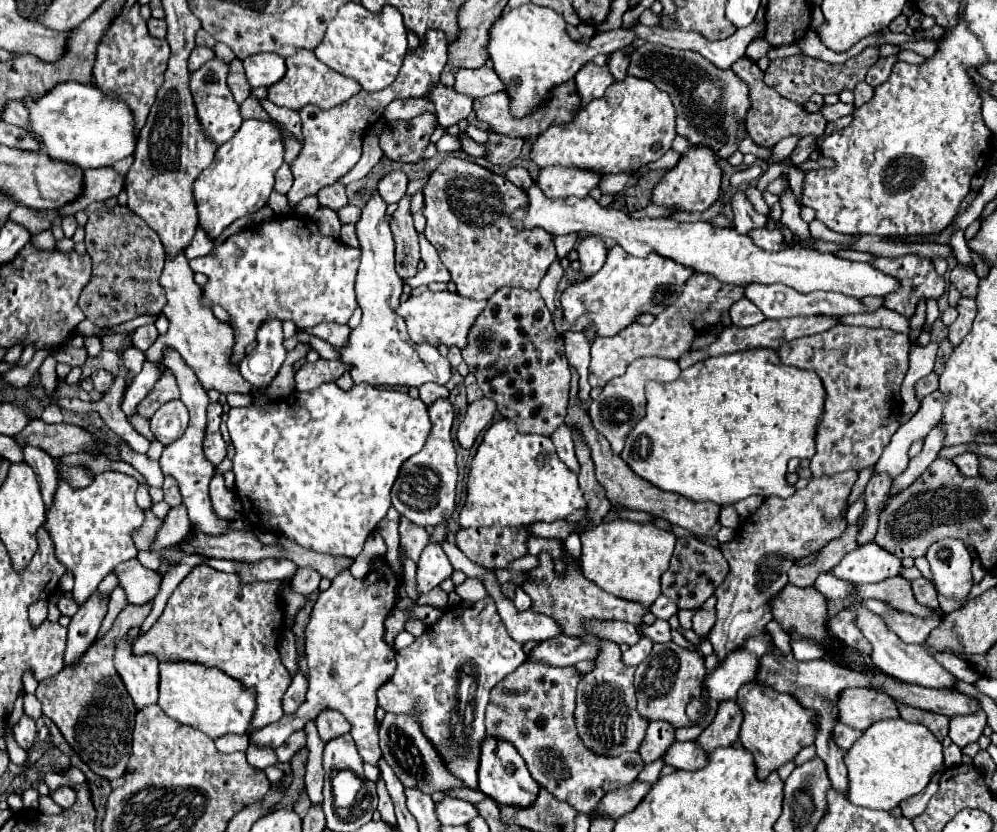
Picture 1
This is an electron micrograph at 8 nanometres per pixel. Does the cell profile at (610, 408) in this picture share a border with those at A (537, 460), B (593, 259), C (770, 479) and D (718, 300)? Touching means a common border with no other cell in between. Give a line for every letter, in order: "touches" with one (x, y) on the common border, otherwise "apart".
A: apart
B: apart
C: touches (646, 404)
D: touches (638, 358)

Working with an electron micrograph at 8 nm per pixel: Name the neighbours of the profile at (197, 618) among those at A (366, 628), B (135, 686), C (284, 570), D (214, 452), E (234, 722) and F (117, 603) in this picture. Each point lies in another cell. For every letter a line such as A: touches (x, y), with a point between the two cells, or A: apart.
A: touches (268, 724)
B: touches (145, 653)
C: touches (256, 580)
D: apart
E: touches (227, 674)
F: apart

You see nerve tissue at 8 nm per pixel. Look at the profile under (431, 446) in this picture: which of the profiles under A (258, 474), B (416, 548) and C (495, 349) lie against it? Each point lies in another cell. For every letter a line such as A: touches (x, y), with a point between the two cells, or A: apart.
A: touches (412, 454)
B: touches (412, 522)
C: apart

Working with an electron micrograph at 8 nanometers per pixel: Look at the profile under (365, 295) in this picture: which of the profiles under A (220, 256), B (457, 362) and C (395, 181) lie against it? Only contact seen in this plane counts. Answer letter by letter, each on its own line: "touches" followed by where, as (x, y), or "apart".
A: touches (356, 276)
B: touches (449, 363)
C: touches (381, 197)

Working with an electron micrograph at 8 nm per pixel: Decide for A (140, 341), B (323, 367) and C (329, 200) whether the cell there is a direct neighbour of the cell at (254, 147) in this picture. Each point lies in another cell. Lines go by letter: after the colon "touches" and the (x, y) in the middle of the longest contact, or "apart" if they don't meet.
A: apart
B: apart
C: apart

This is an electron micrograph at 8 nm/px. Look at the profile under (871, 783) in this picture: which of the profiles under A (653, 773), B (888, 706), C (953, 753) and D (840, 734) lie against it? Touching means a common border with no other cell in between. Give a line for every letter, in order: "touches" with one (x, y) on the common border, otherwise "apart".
A: apart
B: touches (879, 720)
C: touches (943, 757)
D: touches (854, 742)

